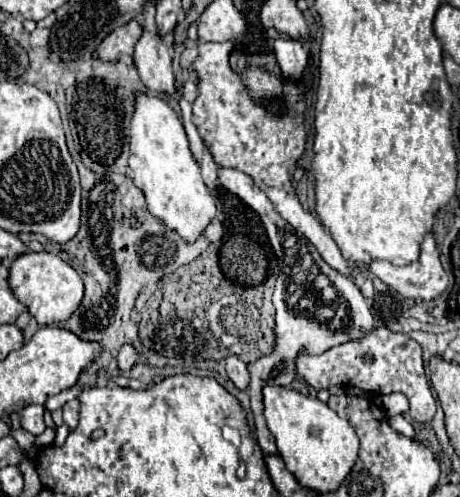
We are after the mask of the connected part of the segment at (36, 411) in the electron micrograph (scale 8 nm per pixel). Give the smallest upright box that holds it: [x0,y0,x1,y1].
[20,404,46,436]

